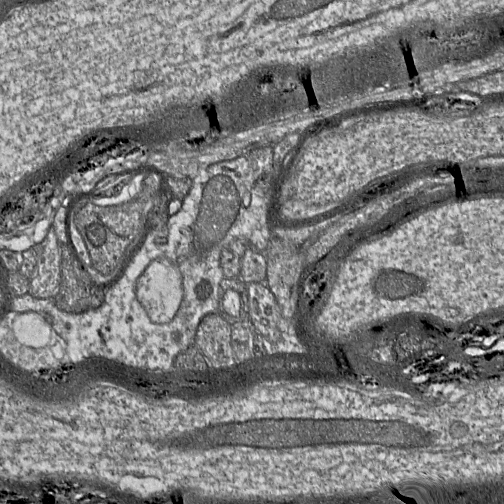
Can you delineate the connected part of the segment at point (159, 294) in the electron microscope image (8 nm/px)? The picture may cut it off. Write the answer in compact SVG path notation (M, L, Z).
M167 258L153 260L137 280L136 296L152 321L173 319L183 298L183 277L178 266Z

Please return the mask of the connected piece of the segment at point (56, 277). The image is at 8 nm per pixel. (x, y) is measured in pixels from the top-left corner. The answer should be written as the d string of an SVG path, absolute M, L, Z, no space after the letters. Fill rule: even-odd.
M51 226L46 237L33 247L36 267L28 293L36 298L54 298L61 278L61 243Z

